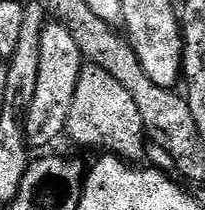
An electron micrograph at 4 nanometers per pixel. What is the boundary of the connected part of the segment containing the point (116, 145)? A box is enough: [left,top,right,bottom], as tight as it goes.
[66,63,146,159]

